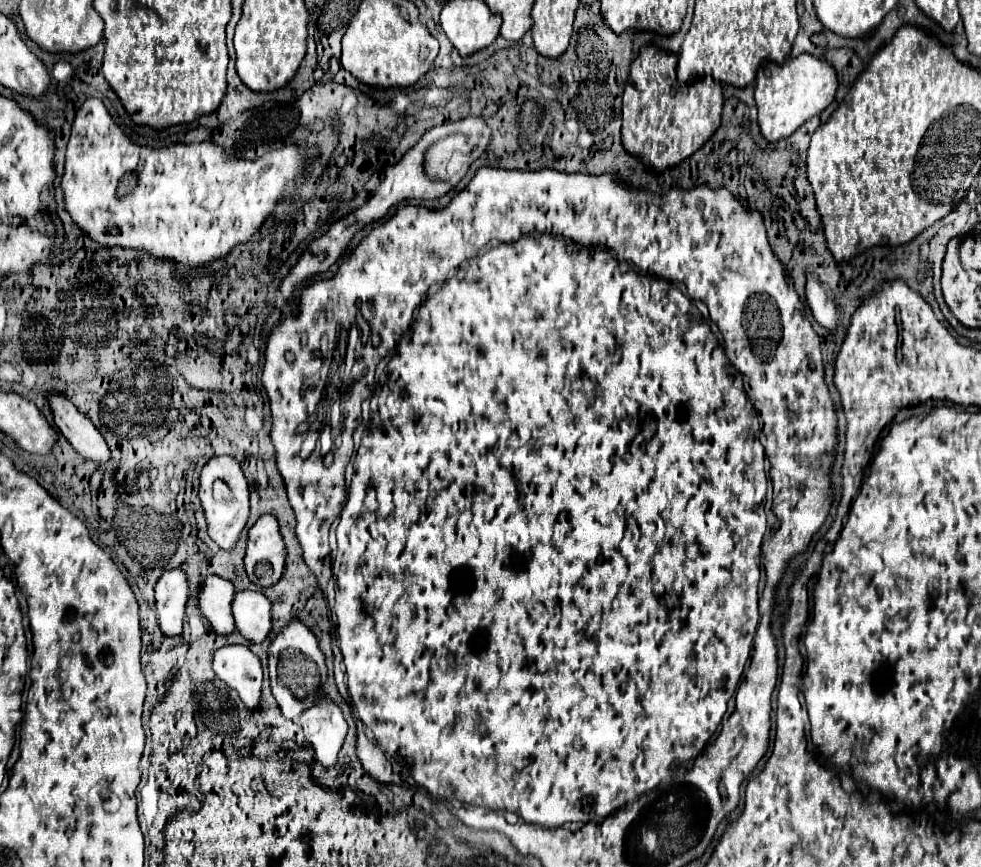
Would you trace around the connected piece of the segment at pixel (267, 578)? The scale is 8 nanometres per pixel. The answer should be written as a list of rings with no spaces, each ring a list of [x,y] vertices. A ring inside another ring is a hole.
[[[263,515],[249,531],[245,571],[257,587],[273,587],[285,573],[285,543],[275,515]]]

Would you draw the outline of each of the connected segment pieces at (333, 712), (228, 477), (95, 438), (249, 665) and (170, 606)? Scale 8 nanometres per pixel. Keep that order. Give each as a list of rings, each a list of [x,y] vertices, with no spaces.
[[[311,697],[311,707],[301,717],[301,727],[307,741],[317,753],[317,761],[325,767],[339,763],[339,753],[347,737],[347,723],[341,709],[329,697]]]
[[[213,457],[199,475],[199,495],[201,495],[201,507],[207,517],[209,525],[209,537],[223,549],[233,551],[239,543],[241,531],[245,529],[249,515],[251,515],[251,503],[249,503],[249,485],[247,479],[239,467],[239,463],[231,457]]]
[[[51,395],[51,409],[55,417],[55,425],[59,433],[73,445],[73,449],[85,459],[93,461],[97,467],[107,465],[111,461],[111,449],[105,443],[103,435],[95,429],[95,425],[75,409],[65,397]]]
[[[243,645],[223,647],[213,655],[213,669],[219,679],[239,693],[249,713],[259,709],[263,669],[257,655]]]
[[[165,571],[155,587],[157,621],[165,635],[179,635],[183,631],[185,609],[189,601],[189,581],[185,571]]]

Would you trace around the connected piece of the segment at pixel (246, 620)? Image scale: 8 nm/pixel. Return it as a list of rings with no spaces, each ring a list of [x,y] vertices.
[[[237,591],[233,601],[233,619],[237,631],[249,643],[263,643],[273,633],[271,601],[255,591]]]

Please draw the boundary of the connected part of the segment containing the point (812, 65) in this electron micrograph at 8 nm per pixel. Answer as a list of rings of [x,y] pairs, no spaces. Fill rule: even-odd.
[[[813,55],[789,57],[785,63],[767,61],[759,67],[755,77],[755,101],[757,101],[757,121],[761,133],[767,141],[781,141],[795,133],[805,121],[819,115],[835,97],[837,73],[833,65],[825,59]]]

